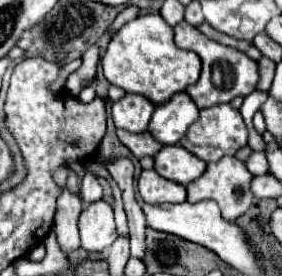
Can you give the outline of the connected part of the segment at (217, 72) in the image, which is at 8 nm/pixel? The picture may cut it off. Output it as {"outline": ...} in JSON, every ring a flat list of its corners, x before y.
{"outline":[[179,22,175,26,175,44,179,48,185,48,185,50,191,50,191,52,199,54,199,58,203,62,201,78,197,80,197,84,193,84,185,90,195,100,195,104,199,108,209,108,209,106,215,106,215,104,231,102,233,98,247,96,257,88,259,66,257,66,255,60,251,60,247,54,239,52,237,48,223,46,215,40,209,40,203,32,199,32,195,26,191,26,187,22]]}

